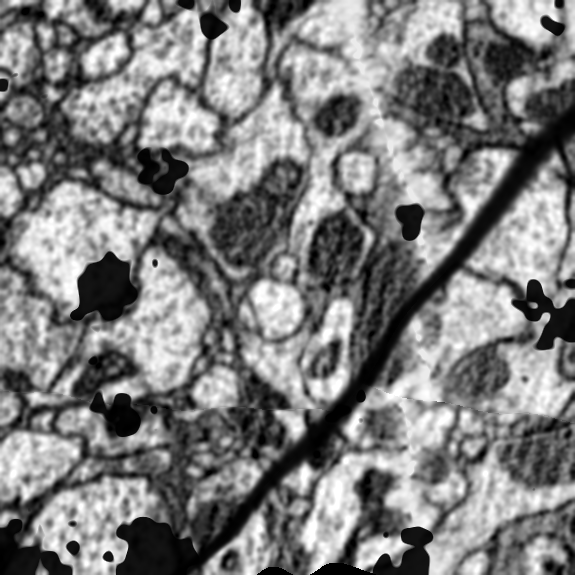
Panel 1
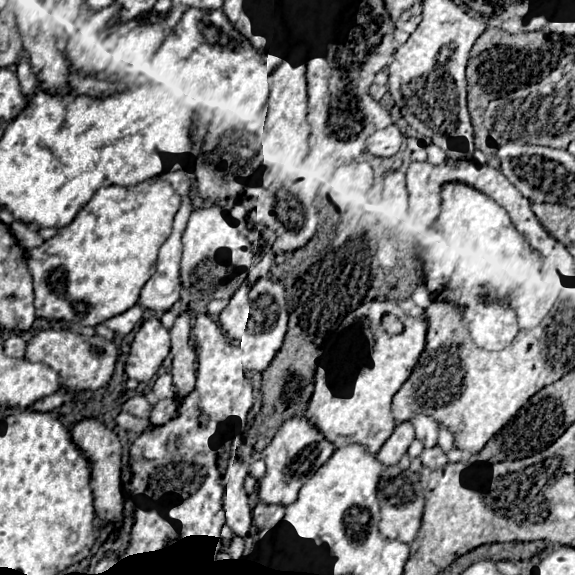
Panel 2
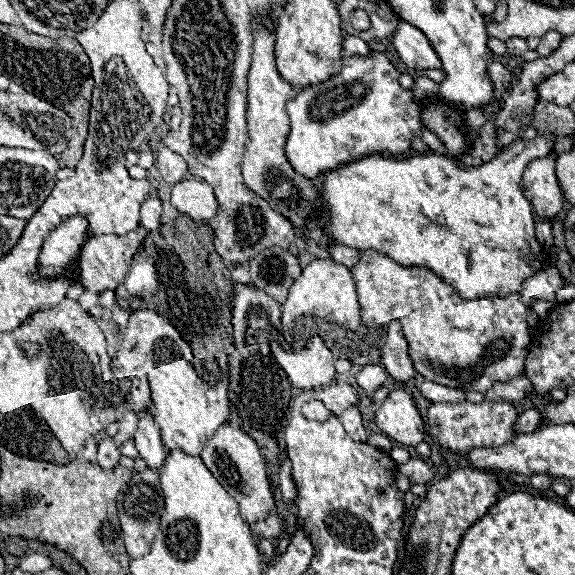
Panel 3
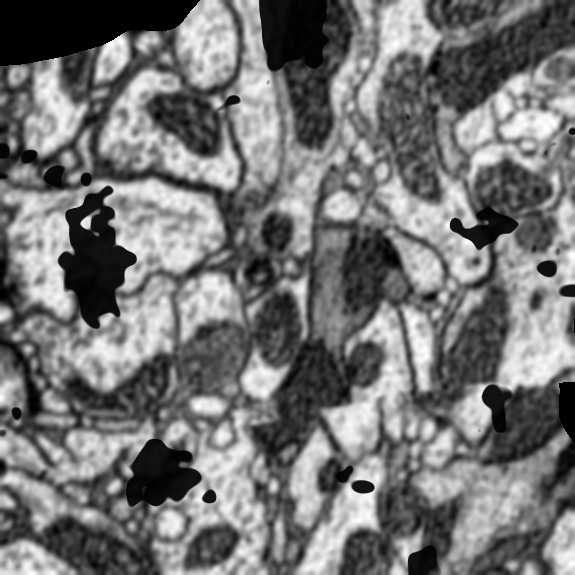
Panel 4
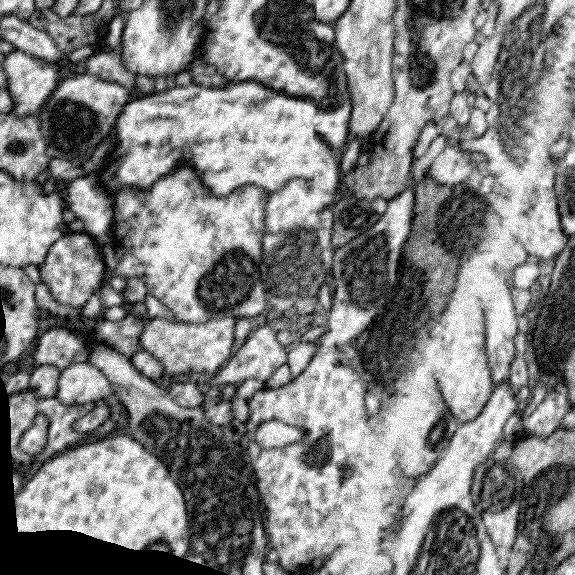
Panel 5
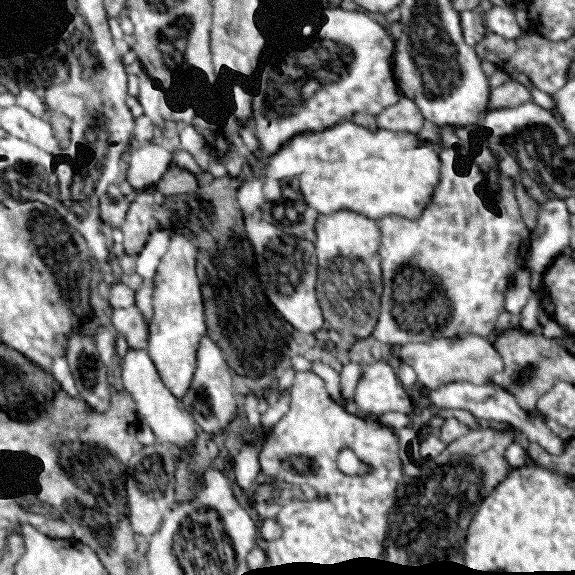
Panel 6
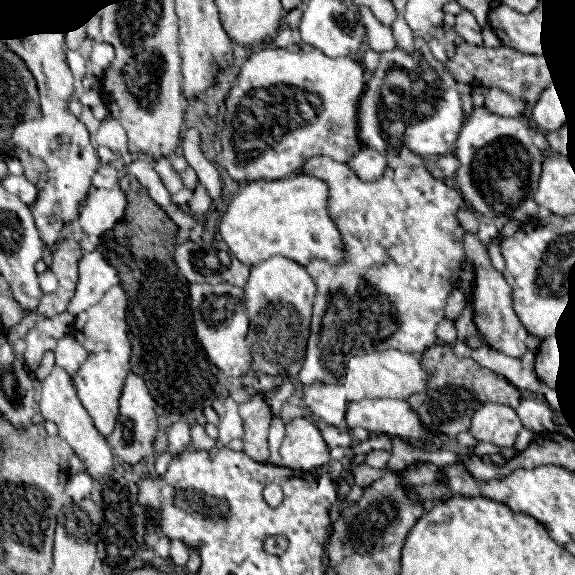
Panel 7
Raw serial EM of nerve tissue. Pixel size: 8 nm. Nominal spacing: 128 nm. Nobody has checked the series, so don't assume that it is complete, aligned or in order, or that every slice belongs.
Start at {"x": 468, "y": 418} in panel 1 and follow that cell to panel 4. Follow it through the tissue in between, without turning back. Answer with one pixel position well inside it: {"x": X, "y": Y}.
{"x": 412, "y": 419}

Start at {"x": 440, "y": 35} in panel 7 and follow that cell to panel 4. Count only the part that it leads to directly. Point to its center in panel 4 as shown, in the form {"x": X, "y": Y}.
{"x": 19, "y": 106}

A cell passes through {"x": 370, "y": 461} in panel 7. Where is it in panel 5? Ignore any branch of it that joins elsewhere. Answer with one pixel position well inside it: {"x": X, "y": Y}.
{"x": 186, "y": 395}

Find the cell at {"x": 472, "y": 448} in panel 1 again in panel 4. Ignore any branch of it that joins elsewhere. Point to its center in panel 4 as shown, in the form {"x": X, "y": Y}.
{"x": 435, "y": 453}

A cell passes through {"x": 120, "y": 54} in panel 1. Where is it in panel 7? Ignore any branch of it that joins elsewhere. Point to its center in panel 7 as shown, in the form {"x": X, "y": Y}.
{"x": 328, "y": 23}

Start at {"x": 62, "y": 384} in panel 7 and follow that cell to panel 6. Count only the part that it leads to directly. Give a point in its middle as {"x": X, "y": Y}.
{"x": 159, "y": 409}

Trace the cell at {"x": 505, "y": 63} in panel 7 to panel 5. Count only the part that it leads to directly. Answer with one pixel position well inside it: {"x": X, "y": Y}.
{"x": 70, "y": 33}

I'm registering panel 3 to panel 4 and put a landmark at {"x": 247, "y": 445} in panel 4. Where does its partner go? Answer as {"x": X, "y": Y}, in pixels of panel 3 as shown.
{"x": 293, "y": 419}

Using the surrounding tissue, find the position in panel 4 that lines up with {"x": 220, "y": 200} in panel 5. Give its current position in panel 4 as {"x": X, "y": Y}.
{"x": 133, "y": 294}

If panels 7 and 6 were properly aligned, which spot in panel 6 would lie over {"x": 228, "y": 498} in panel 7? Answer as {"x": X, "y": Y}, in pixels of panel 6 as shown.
{"x": 298, "y": 449}

